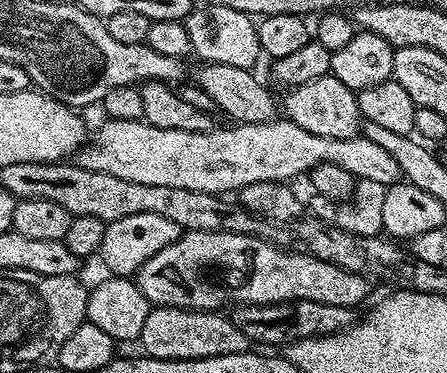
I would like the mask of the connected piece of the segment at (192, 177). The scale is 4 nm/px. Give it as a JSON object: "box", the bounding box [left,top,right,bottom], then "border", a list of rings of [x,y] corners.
{"box":[77,117,401,196],"border":[[[276,117],[272,123],[240,123],[227,125],[210,131],[186,131],[185,129],[157,129],[145,121],[117,121],[107,119],[95,131],[95,136],[88,138],[77,152],[80,167],[101,173],[113,173],[125,181],[141,181],[141,185],[173,185],[173,189],[201,189],[205,193],[222,196],[224,193],[237,193],[250,183],[287,183],[298,175],[306,176],[317,165],[332,163],[341,169],[349,169],[356,180],[367,183],[380,183],[386,189],[393,183],[400,182],[401,174],[397,161],[393,161],[381,145],[373,145],[365,137],[354,139],[334,139],[317,137],[309,129],[291,122],[286,117]]]}

